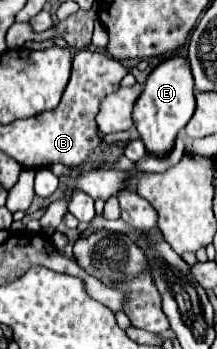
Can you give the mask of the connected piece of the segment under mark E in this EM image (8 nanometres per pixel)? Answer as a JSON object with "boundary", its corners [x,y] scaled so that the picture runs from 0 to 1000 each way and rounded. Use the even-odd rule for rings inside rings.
{"boundary":[[[788,160],[760,178],[733,178],[687,212],[650,275],[613,304],[613,350],[622,367],[668,407],[677,430],[705,441],[760,441],[788,430],[816,378],[853,367],[899,321],[899,269],[889,269],[889,218],[871,201],[871,178],[843,160]]]}

